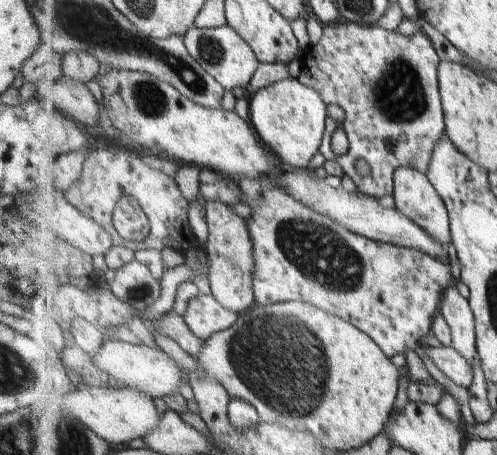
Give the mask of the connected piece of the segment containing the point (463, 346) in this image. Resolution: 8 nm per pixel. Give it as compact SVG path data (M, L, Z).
M455 283L444 289L440 309L452 330L452 347L472 366L475 356L480 358L475 313Z

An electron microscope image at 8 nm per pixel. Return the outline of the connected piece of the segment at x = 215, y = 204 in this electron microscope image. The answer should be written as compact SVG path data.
M219 201L204 202L207 211L208 234L204 250L209 256L209 280L212 295L222 302L227 310L241 314L257 303L253 290L253 272L255 272L255 254L253 254L253 236L247 219L241 218L231 206Z

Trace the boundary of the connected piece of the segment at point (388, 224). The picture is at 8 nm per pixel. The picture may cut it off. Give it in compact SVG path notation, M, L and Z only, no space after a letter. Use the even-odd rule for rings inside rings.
M288 169L281 178L283 178L282 188L289 196L303 202L303 204L308 204L309 208L313 208L315 212L334 218L335 222L339 222L351 232L366 236L371 240L421 250L421 252L425 252L425 254L429 254L441 262L448 262L449 260L449 252L447 252L446 246L443 246L437 238L433 238L427 230L423 230L419 224L415 224L411 218L407 218L405 213L396 206L385 208L385 206L381 206L378 198L359 191L351 194L342 186L339 189L333 188L333 186L326 184L325 179L317 177L312 169Z

